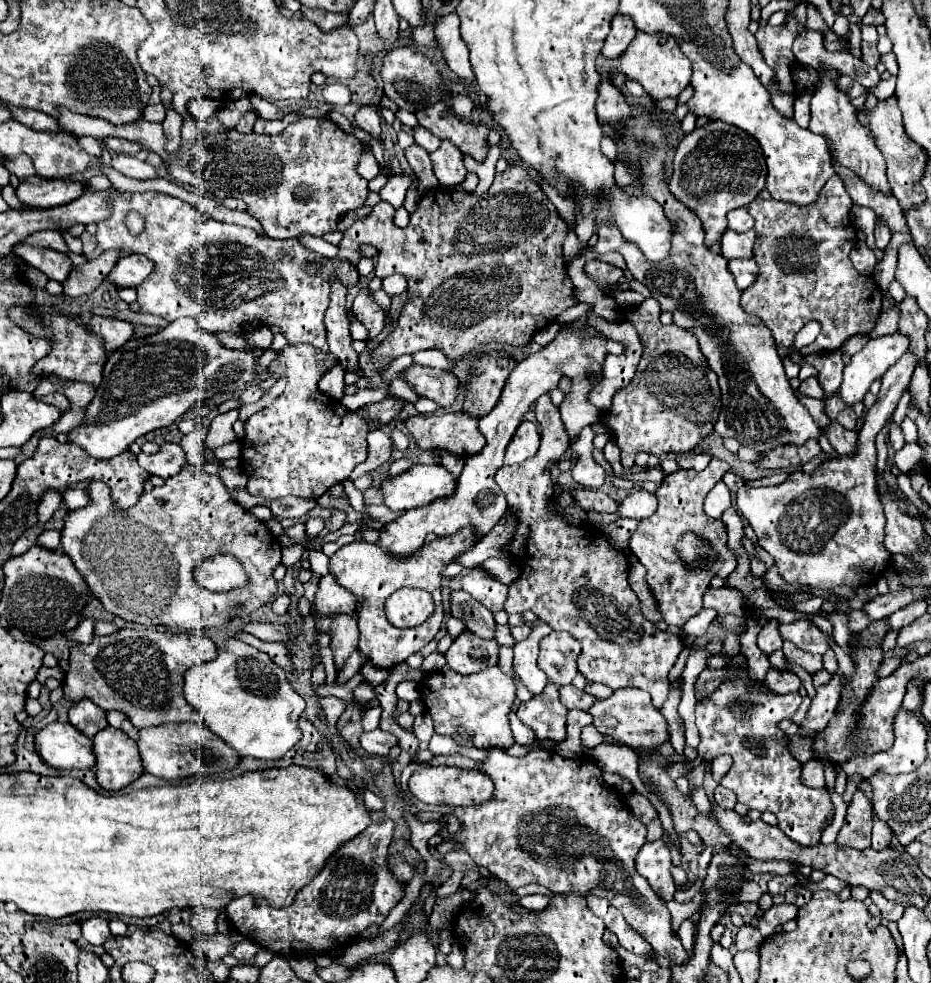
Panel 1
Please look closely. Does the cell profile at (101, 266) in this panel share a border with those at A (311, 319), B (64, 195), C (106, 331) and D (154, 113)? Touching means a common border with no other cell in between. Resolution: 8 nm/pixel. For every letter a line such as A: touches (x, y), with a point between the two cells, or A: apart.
A: touches (114, 249)
B: apart
C: apart
D: apart

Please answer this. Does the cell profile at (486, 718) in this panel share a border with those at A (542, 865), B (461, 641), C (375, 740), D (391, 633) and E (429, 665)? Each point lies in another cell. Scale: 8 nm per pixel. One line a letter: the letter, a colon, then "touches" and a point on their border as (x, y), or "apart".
A: touches (496, 747)
B: touches (468, 673)
C: apart
D: apart
E: touches (437, 669)

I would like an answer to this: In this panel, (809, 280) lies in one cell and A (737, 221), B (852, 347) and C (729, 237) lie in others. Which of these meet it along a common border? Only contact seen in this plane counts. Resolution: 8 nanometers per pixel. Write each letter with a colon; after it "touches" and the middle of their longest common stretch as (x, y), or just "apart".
A: touches (752, 216)
B: touches (851, 337)
C: touches (756, 242)

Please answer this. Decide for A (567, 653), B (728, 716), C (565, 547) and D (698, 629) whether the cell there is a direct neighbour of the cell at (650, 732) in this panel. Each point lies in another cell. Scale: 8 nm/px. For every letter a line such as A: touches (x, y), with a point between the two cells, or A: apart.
A: apart
B: apart
C: touches (640, 689)
D: apart

